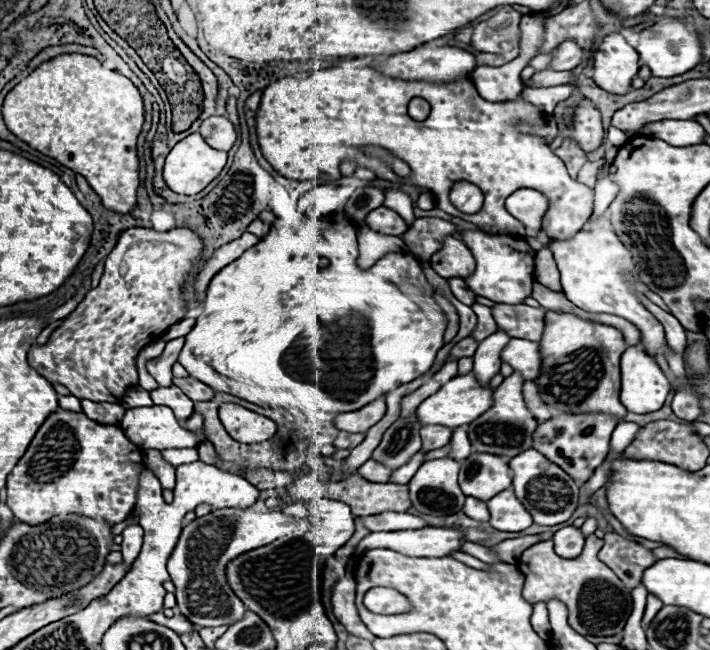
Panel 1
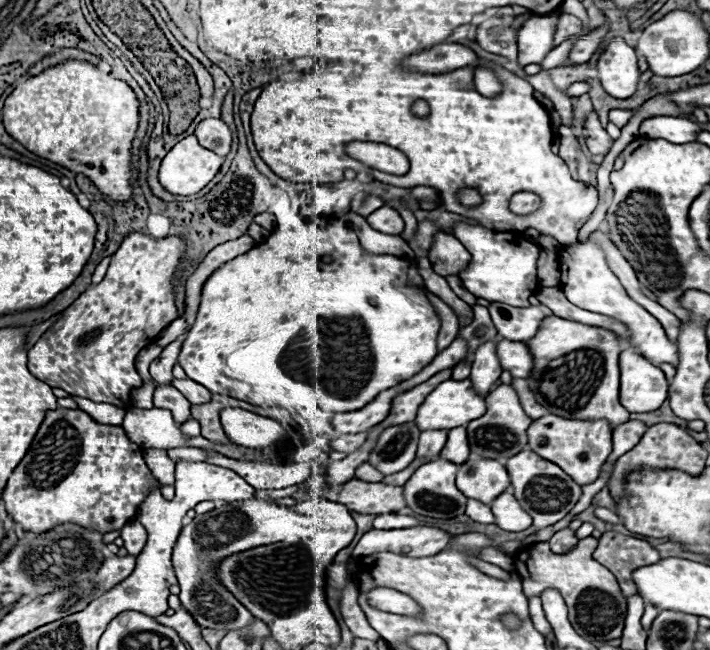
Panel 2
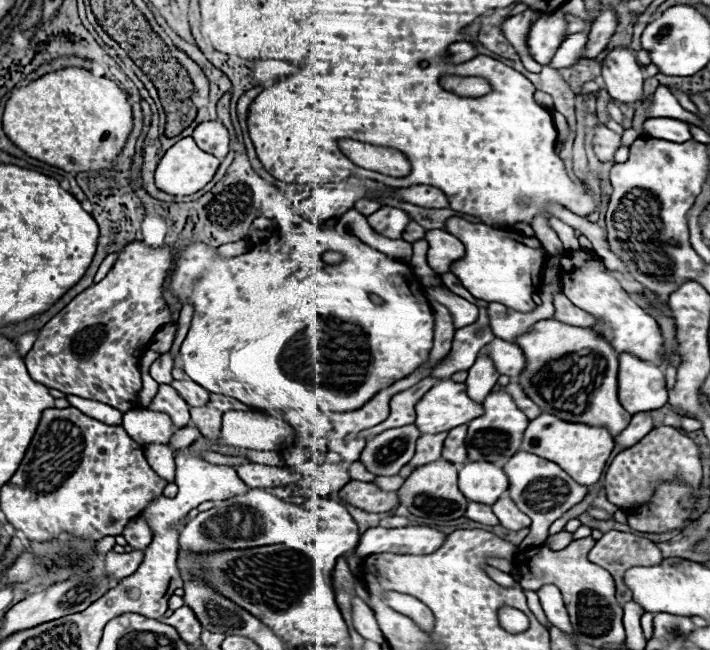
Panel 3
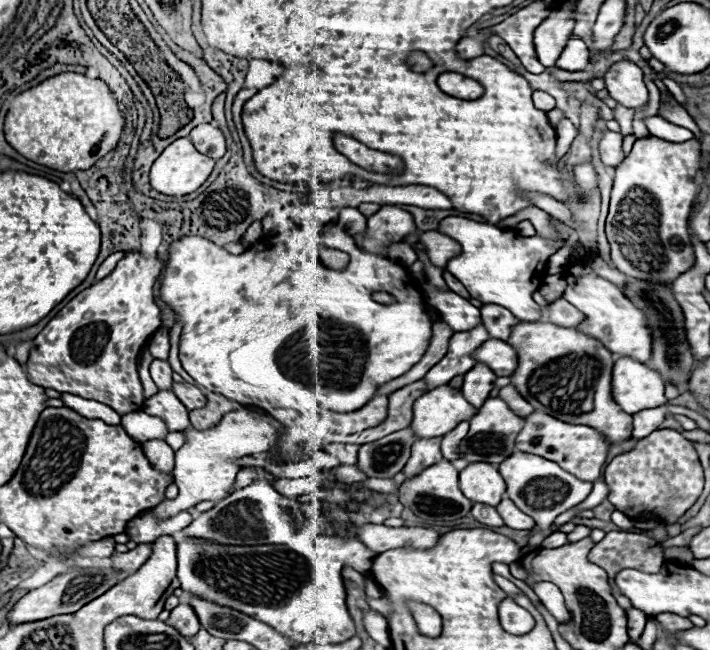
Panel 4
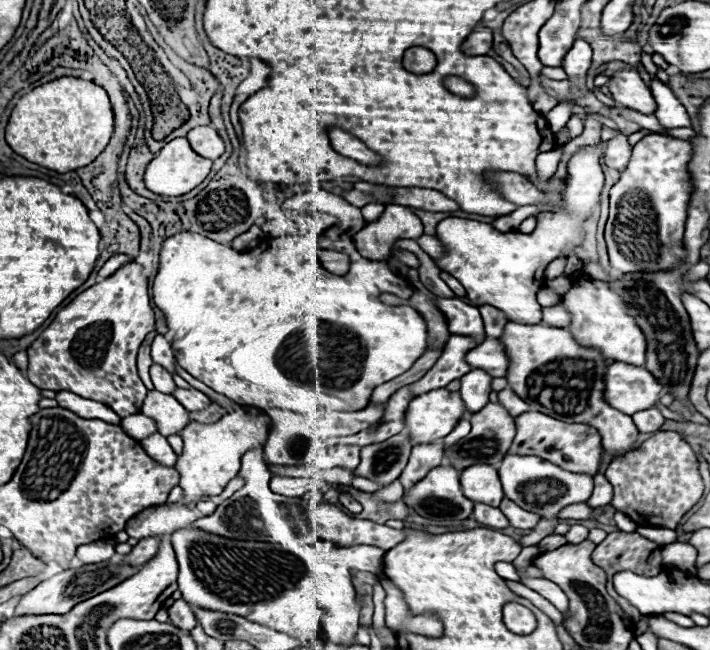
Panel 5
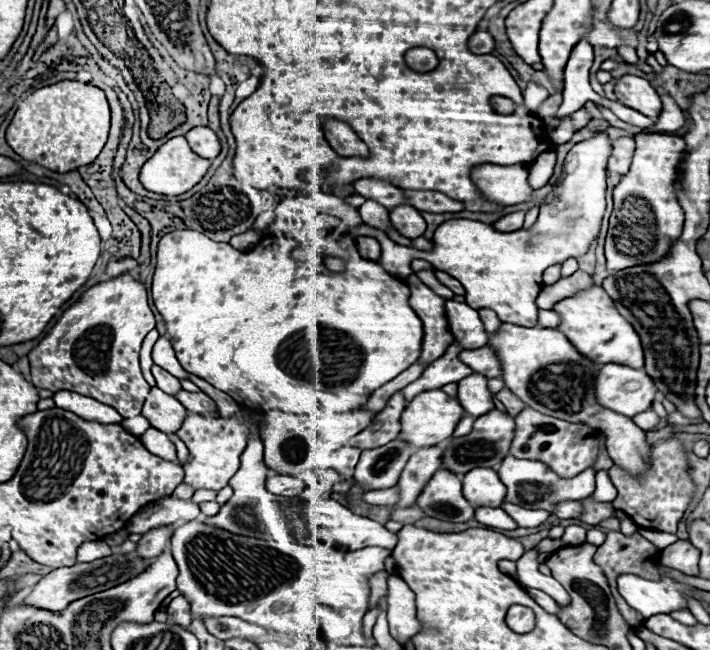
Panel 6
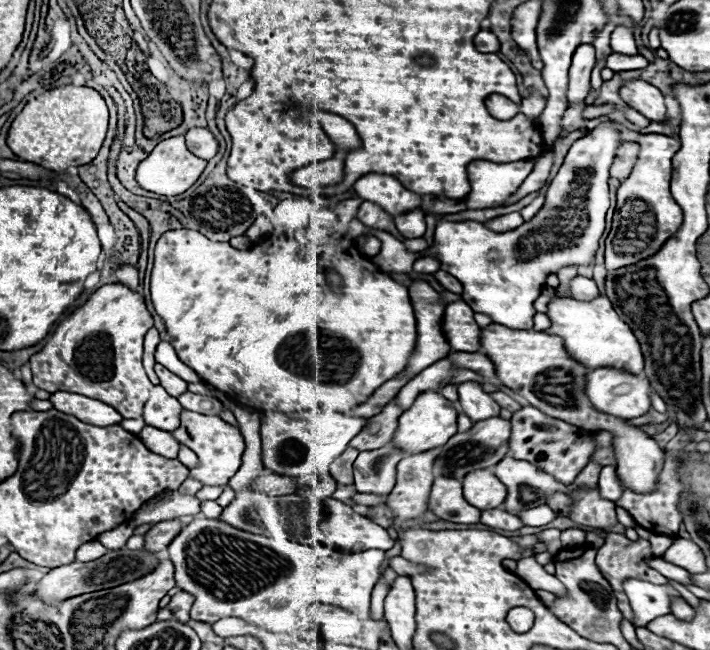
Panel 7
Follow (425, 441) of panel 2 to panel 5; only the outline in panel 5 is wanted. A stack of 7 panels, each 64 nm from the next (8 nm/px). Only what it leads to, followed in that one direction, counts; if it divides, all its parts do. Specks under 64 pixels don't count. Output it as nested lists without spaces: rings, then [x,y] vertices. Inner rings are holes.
[[[432,442],[432,444],[418,444],[412,448],[410,460],[400,474],[400,482],[404,486],[404,492],[408,492],[420,478],[428,474],[428,470],[440,466],[444,462],[444,442]]]

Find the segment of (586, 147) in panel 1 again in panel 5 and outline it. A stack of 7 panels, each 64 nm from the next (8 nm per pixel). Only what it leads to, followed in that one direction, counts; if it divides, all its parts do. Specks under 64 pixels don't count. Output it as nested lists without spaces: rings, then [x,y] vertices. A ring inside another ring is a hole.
[[[618,134],[616,138],[606,142],[606,166],[622,172],[630,160],[630,152],[632,146],[628,144],[628,138],[624,134]]]

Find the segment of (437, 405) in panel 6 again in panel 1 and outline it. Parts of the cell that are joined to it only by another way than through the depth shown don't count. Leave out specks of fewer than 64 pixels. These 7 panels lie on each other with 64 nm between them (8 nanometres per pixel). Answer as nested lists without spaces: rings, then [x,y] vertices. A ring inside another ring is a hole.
[[[464,374],[458,376],[456,380],[446,382],[436,394],[428,396],[416,410],[416,416],[420,418],[422,426],[446,426],[446,428],[458,428],[462,424],[470,424],[472,420],[476,420],[480,414],[484,414],[484,410],[488,410],[488,406],[492,406],[492,388],[484,388],[478,384],[476,376]]]

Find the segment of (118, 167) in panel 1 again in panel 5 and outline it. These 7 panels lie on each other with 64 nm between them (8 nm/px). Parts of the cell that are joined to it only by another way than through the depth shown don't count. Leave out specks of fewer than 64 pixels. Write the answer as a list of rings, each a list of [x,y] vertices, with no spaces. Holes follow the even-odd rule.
[[[62,76],[26,94],[6,126],[6,142],[26,160],[56,172],[72,172],[88,166],[110,142],[114,114],[104,88],[80,78]]]

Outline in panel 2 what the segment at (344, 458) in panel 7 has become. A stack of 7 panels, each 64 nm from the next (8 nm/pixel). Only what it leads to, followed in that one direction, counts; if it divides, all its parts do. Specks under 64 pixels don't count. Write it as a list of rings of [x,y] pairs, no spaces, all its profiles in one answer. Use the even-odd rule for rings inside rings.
[[[362,432],[360,434],[342,434],[340,438],[332,440],[330,446],[332,446],[332,450],[344,452],[348,456],[348,454],[354,454],[364,442],[366,442],[366,434],[362,434]]]

